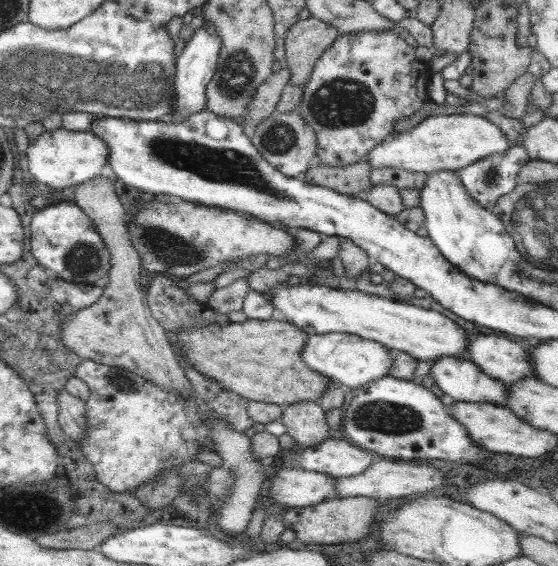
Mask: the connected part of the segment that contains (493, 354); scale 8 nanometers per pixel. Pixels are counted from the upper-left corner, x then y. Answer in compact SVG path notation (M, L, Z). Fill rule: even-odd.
M471 335L468 336L468 351L465 357L469 358L484 374L490 375L495 379L501 380L505 385L515 383L526 377L534 377L536 373L532 368L530 351L523 348L515 341L509 341L499 335Z

